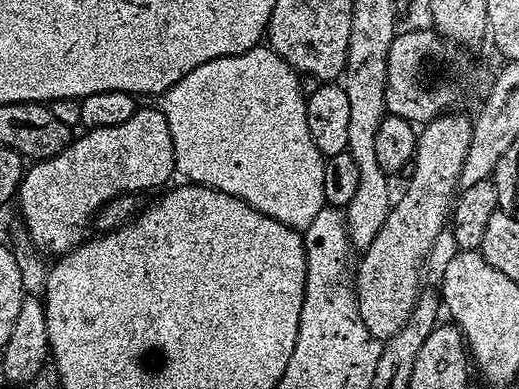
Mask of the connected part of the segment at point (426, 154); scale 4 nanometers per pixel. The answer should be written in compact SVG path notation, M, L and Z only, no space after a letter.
M464 111L443 113L427 122L416 139L416 156L412 158L414 175L403 186L404 194L386 215L382 231L374 235L374 243L360 254L360 266L354 269L358 315L366 323L366 331L381 343L389 341L406 323L414 303L419 299L420 272L429 260L438 233L446 229L458 193L462 163L470 149L473 118Z

